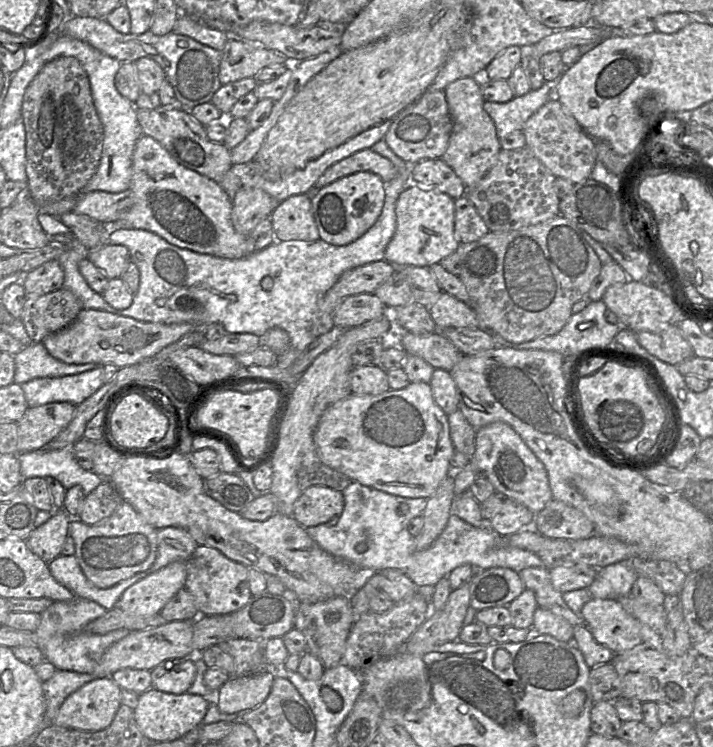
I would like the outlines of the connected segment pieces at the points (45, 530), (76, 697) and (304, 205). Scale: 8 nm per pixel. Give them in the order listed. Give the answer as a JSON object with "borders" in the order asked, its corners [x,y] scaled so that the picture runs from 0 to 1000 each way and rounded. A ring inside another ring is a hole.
{"borders":[[[[77,681],[62,701],[49,705],[36,722],[41,735],[69,754],[86,743],[86,732],[95,716],[100,692],[88,681]]],[[[136,906],[91,936],[74,969],[114,979],[146,977],[171,944],[170,924],[156,906]]],[[[414,261],[398,268],[379,289],[386,321],[443,323],[449,320],[436,264]]]]}

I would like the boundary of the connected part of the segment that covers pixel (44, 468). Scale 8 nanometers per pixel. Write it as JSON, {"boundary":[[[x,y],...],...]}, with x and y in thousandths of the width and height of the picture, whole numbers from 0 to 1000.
{"boundary":[[[101,597],[32,605],[25,608],[25,614],[31,644],[43,639],[72,637],[93,656],[112,649],[121,664],[146,643],[132,631],[119,629],[108,620],[101,606]]]}

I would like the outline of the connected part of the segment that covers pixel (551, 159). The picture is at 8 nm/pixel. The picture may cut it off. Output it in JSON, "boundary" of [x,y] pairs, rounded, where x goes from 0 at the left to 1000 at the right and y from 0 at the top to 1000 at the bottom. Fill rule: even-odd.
{"boundary":[[[771,133],[736,165],[732,174],[738,195],[780,237],[812,246],[827,237],[837,216],[835,186],[827,183],[809,161],[781,133]]]}

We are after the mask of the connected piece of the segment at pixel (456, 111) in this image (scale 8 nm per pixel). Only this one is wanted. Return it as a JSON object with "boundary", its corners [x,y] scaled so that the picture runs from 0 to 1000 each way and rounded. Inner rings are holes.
{"boundary":[[[648,104],[631,111],[624,127],[635,159],[635,175],[620,214],[635,226],[655,252],[666,249],[696,220],[703,203],[691,161],[679,146],[675,106]]]}

